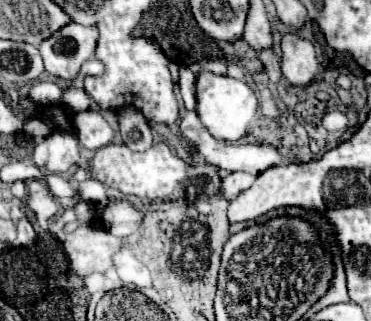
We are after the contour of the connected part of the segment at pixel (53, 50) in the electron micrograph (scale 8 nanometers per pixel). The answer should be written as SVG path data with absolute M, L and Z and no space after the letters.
M70 22L46 38L38 48L46 72L72 82L78 68L90 60L96 50L96 30Z

